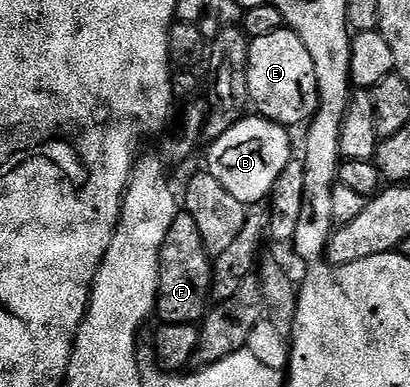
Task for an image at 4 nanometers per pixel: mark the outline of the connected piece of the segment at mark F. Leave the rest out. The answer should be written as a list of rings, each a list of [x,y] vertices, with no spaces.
[[[184,210],[178,211],[171,230],[161,247],[161,273],[157,287],[155,316],[161,324],[197,324],[205,319],[211,307],[213,290],[213,260],[203,246],[195,218]]]

